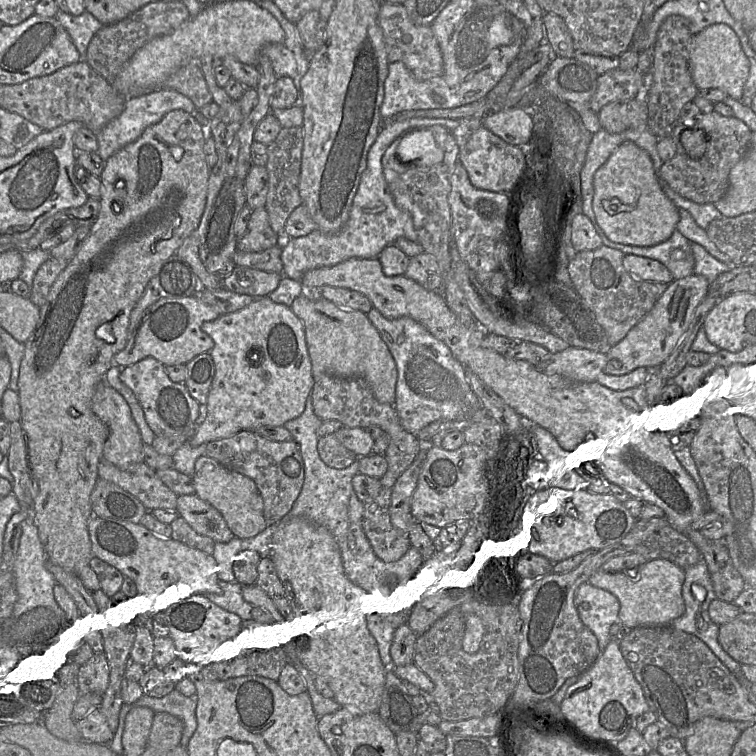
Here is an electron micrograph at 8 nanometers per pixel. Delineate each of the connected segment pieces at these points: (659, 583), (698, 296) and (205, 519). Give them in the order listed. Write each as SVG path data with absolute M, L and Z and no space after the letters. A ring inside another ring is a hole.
M666 559L647 560L633 572L604 573L598 570L587 582L617 597L620 604L618 619L629 628L670 626L671 621L685 611L682 597L684 570Z
M694 274L668 284L651 311L606 354L605 374L623 376L640 367L655 369L661 366L683 339L696 310L707 297L709 284L703 276Z
M196 495L179 497L176 512L199 535L210 538L215 544L227 544L235 538L222 514Z

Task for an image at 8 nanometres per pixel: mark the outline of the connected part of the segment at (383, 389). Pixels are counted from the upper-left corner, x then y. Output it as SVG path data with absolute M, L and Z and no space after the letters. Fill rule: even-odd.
M305 295L295 298L290 309L303 324L313 377L328 375L363 379L378 402L394 405L398 377L396 364L365 313L340 308L324 298L311 300Z

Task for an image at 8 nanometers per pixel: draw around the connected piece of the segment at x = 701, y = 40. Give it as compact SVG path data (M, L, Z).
M723 23L710 25L692 37L689 67L694 84L698 89L720 89L729 97L741 100L750 64L737 34L728 25Z

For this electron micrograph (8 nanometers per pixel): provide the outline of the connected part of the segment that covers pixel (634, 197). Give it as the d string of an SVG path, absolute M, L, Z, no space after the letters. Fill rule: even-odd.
M625 141L595 172L592 208L596 221L613 242L632 246L654 246L676 230L679 209L665 194L657 170L647 151Z

